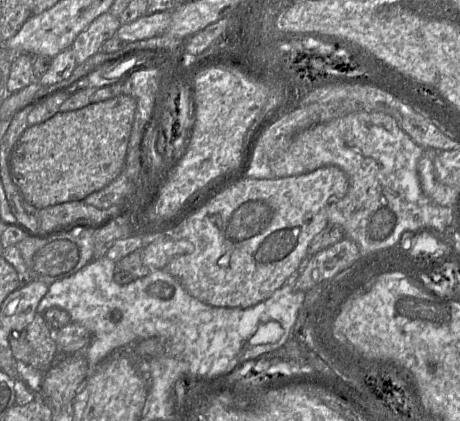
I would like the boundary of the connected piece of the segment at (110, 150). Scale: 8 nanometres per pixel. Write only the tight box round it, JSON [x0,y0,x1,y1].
[10,95,135,209]

